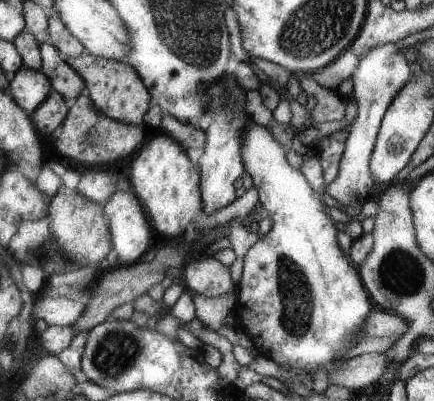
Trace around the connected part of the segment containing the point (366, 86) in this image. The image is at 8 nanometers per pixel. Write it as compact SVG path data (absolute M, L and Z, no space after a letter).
M384 43L370 49L353 73L354 91L352 97L358 105L358 113L348 131L346 150L339 164L338 178L325 185L325 192L336 199L340 208L356 207L367 201L370 189L374 186L370 175L370 157L372 156L382 119L396 93L412 79L412 71L406 61L404 52L396 48L395 43Z

